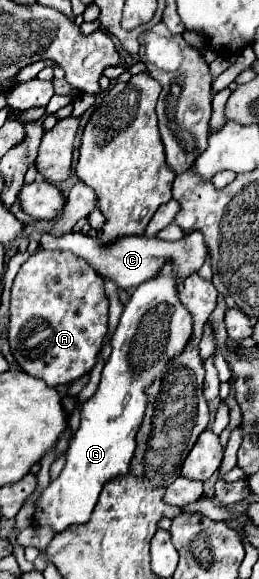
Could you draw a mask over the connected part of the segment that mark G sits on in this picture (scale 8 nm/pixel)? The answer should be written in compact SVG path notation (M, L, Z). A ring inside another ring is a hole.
M171 260L165 262L161 266L161 270L157 272L157 276L139 284L133 290L129 302L125 304L121 320L117 324L117 330L111 338L113 352L103 366L97 392L89 400L85 400L81 406L81 424L79 424L79 430L75 432L75 436L71 438L71 444L67 448L65 468L59 474L59 478L53 480L45 488L45 492L41 494L37 508L35 508L35 514L33 514L35 524L51 526L55 532L61 532L73 524L85 524L89 520L95 504L97 504L101 488L111 478L119 478L119 476L125 476L129 472L129 464L133 460L135 446L137 446L135 436L137 436L139 426L143 424L145 410L147 410L147 392L145 390L155 382L157 376L163 376L167 370L167 364L185 350L185 346L191 338L191 332L193 332L193 316L179 300L179 290L177 290L179 280L175 276L173 264L175 262L171 262Z

